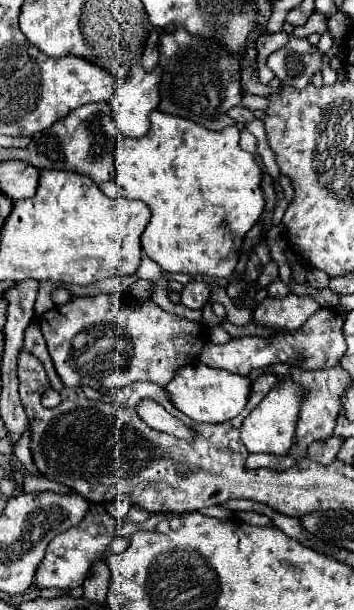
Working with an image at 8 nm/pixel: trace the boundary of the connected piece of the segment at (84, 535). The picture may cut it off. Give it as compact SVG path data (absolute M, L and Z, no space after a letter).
M87 514L79 526L73 526L71 530L57 534L49 542L49 546L45 550L45 558L41 560L41 566L37 568L37 572L33 576L33 588L45 590L45 588L77 588L77 586L81 586L93 560L107 556L105 554L107 546L115 538L121 524L123 522L115 520L111 514L105 514L105 516Z

